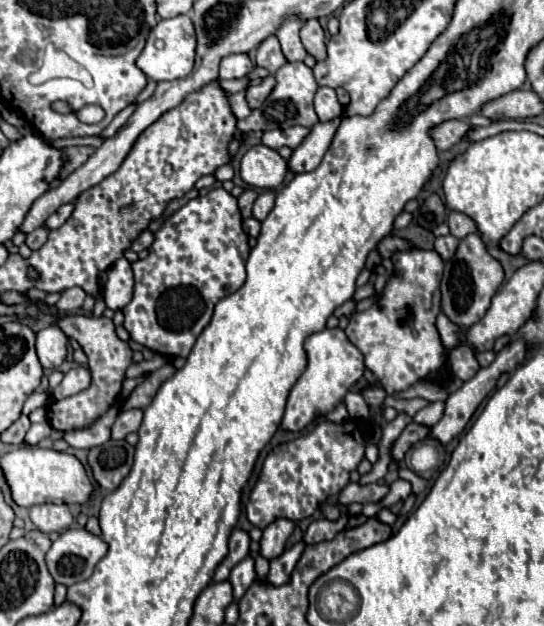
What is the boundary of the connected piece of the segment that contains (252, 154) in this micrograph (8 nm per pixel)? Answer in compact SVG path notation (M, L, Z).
M254 145L240 161L240 177L250 187L274 189L284 181L286 171L288 165L280 153L266 145Z

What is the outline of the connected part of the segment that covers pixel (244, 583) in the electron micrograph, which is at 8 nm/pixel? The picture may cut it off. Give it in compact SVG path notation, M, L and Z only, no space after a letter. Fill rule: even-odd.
M246 557L244 561L240 561L232 573L230 573L230 585L232 585L232 593L234 593L234 599L238 601L246 589L250 589L250 585L256 581L256 571L254 571L254 559L252 557Z

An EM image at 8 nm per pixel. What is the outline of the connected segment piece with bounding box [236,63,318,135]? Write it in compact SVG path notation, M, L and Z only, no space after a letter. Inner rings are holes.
M288 63L288 65L284 65L282 69L278 69L276 87L268 95L264 105L254 109L248 119L236 123L236 135L242 135L246 131L288 129L288 127L294 127L294 125L302 125L302 127L308 127L308 129L314 127L318 123L318 117L316 117L314 105L312 105L316 89L318 89L318 83L316 83L310 67L306 67L304 63Z

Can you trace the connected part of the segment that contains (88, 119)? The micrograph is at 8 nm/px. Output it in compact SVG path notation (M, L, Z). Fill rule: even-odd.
M90 105L82 108L77 112L77 117L83 123L94 124L100 122L104 118L105 113L101 107L97 105Z

